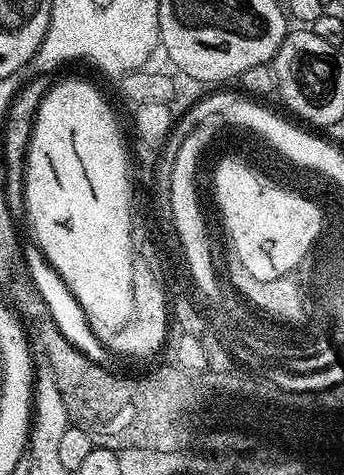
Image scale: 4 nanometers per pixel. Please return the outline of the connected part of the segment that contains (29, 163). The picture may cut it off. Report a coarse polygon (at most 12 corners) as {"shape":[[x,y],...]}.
{"shape":[[54,82],[27,223],[101,343],[130,303],[114,108]]}

